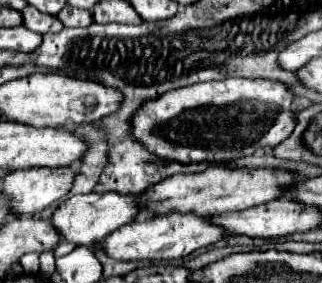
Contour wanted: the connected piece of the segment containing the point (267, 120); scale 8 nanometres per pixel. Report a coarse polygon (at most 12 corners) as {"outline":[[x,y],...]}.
{"outline":[[269,79],[145,101],[131,135],[177,163],[235,161],[293,131]]}

